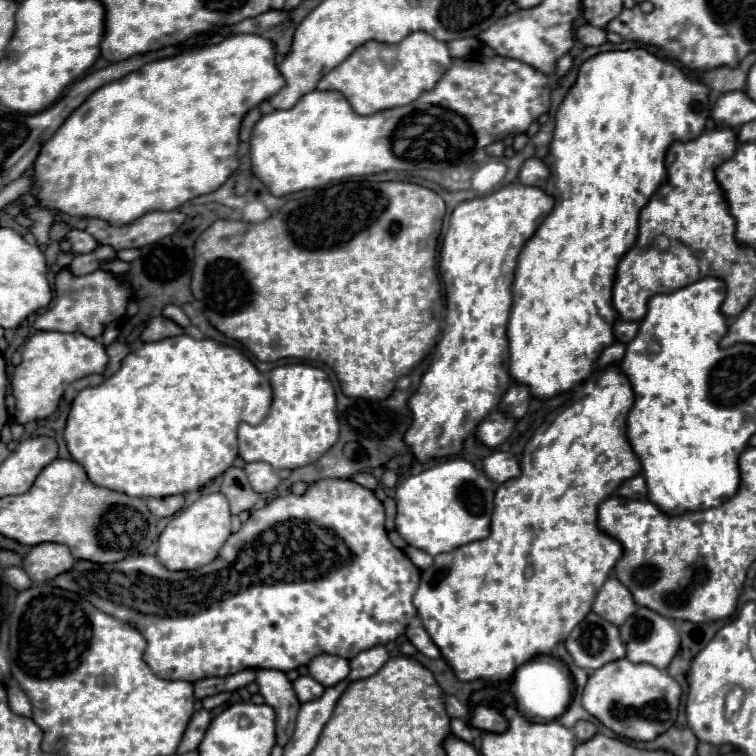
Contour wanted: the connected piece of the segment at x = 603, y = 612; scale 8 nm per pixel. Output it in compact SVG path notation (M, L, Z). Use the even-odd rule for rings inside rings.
M610 577L600 589L592 611L614 625L622 625L636 611L636 603L624 585L616 577Z

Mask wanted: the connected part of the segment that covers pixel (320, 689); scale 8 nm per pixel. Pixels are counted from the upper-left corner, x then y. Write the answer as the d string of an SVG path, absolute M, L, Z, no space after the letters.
M310 675L298 677L298 679L294 681L294 691L296 691L300 703L308 703L308 701L318 699L318 697L324 693L324 689L326 689L326 687L320 685L320 683L316 683Z

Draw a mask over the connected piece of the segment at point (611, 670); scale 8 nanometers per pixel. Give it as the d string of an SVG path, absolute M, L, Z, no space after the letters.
M618 659L596 669L588 677L582 705L616 735L632 741L652 741L674 725L678 717L680 695L680 685L666 671L660 671L654 665L636 665L628 659Z

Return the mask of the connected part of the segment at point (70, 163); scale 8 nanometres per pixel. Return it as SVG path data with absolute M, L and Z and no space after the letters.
M230 35L220 43L212 43L212 47L192 47L192 51L184 51L184 55L176 55L176 59L156 59L156 63L144 63L140 71L132 71L132 75L124 75L124 79L116 79L116 83L106 83L96 89L72 115L60 125L60 129L52 135L48 143L44 143L36 163L34 163L34 181L40 187L38 201L42 207L66 213L72 217L98 217L116 227L128 225L136 221L140 215L148 211L172 211L192 197L216 191L236 169L238 169L238 133L244 115L258 107L262 101L270 99L284 87L284 77L276 67L276 49L270 39L260 35Z

